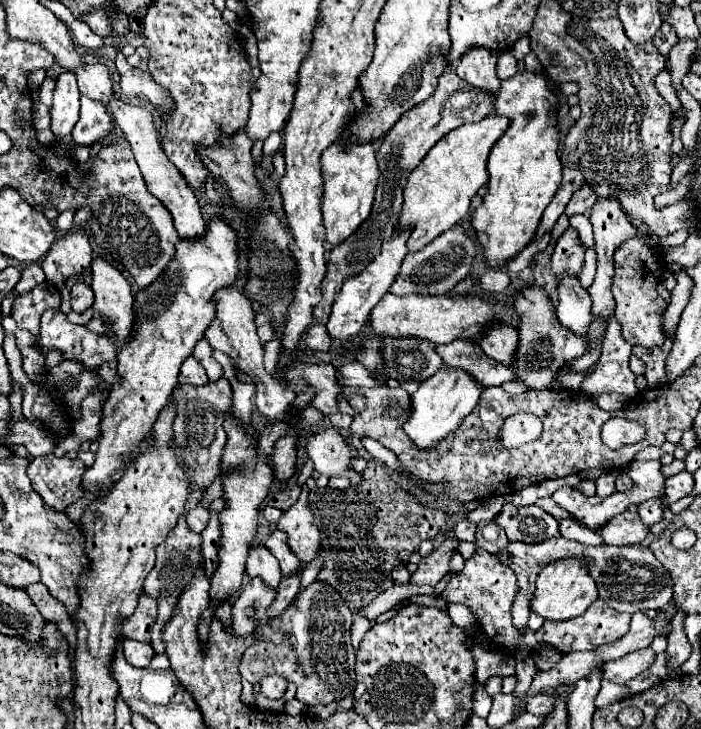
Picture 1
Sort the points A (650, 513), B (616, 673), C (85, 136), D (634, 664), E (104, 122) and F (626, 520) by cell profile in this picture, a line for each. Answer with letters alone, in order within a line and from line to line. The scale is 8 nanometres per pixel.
A
B D
C E
F

